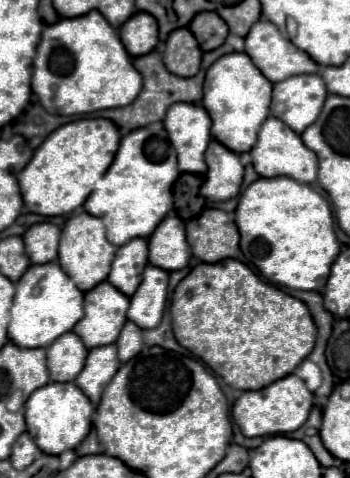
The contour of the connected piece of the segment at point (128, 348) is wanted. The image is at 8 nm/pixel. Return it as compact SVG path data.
M126 322L118 340L116 340L116 346L118 346L120 362L126 362L126 360L134 358L142 348L142 330L136 324Z

